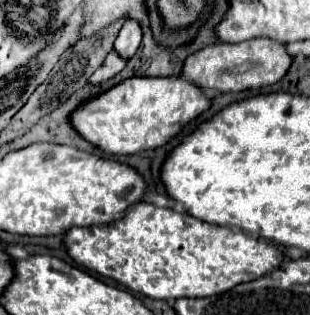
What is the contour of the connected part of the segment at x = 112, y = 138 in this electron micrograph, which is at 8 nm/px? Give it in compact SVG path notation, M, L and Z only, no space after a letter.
M129 78L73 112L73 128L107 154L137 154L171 142L185 124L193 122L213 100L185 78Z

